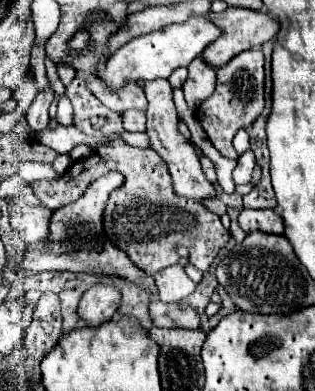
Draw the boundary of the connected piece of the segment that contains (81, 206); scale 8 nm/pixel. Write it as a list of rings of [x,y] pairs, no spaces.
[[[110,171],[106,177],[100,177],[94,181],[86,193],[76,201],[62,209],[56,209],[50,219],[50,239],[46,247],[34,247],[26,249],[22,257],[22,269],[24,277],[42,273],[42,271],[84,271],[92,275],[114,275],[124,281],[142,285],[148,293],[158,295],[158,287],[154,285],[154,279],[140,271],[120,249],[116,249],[100,231],[102,231],[102,209],[106,205],[106,197],[112,189],[122,185],[122,175],[118,171]]]

